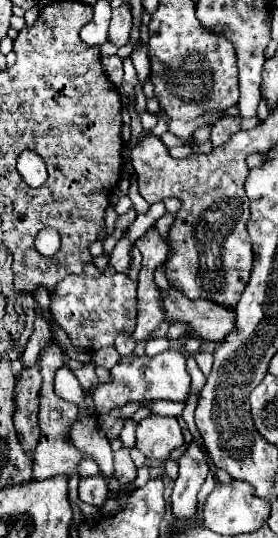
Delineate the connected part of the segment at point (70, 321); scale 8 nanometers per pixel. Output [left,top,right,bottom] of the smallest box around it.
[51,275,137,353]

